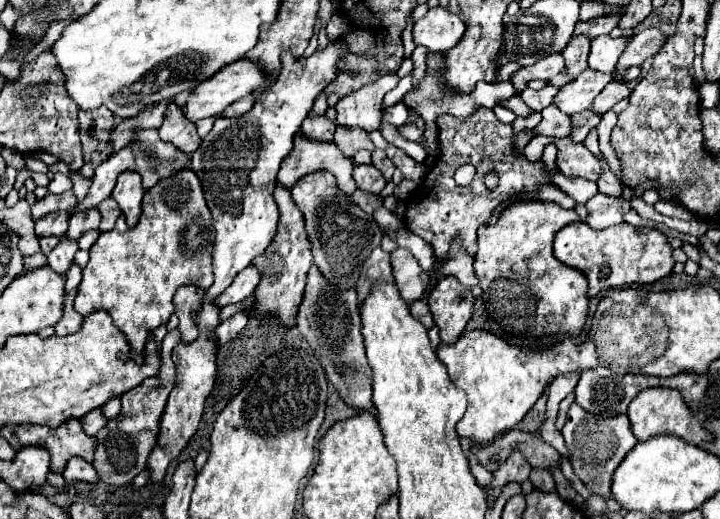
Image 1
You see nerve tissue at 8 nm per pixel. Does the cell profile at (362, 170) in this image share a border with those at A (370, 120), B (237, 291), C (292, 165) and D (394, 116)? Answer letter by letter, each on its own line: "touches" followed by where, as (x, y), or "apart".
A: apart
B: apart
C: touches (353, 176)
D: apart

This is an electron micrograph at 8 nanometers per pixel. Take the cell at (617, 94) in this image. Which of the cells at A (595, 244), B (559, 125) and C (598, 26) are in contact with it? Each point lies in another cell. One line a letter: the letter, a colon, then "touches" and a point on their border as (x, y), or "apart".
A: apart
B: apart
C: apart

